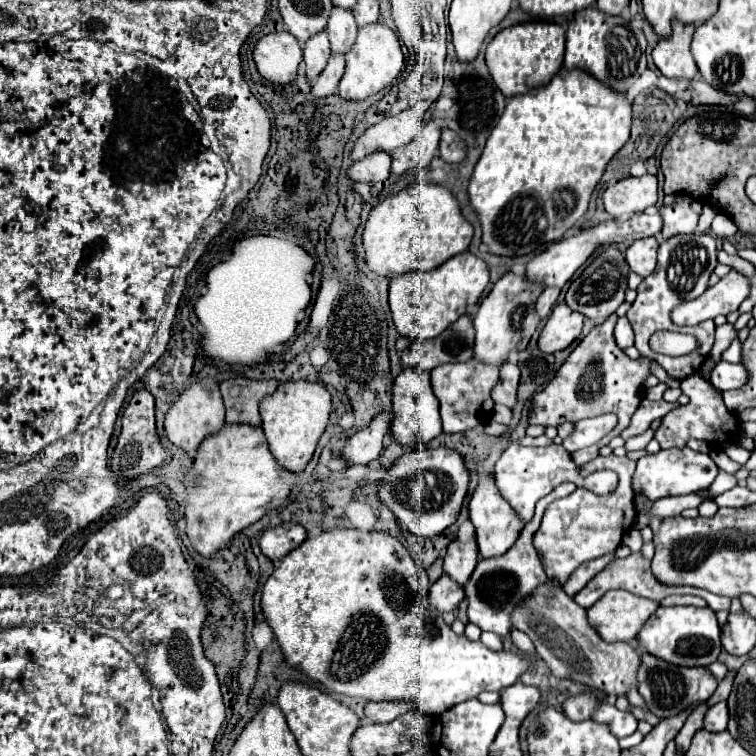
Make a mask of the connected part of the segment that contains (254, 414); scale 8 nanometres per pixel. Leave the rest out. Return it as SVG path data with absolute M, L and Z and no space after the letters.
M242 376L228 378L220 382L224 406L226 406L226 422L248 422L260 426L258 404L264 396L272 394L278 386L278 380L248 380Z

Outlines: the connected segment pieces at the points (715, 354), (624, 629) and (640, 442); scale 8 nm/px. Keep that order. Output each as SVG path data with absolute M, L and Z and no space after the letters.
M732 324L718 326L718 328L716 328L716 342L714 342L714 346L712 346L712 350L710 350L708 356L718 364L718 362L722 360L722 352L730 346L730 342L732 342L736 336L738 336L738 332L734 330Z
M606 592L594 606L586 608L590 626L606 642L628 642L632 644L640 626L658 608L656 602L624 592Z
M646 430L644 434L626 440L626 450L628 450L628 452L632 452L632 450L644 450L646 444L648 444L652 438L654 438L654 432L652 432L652 430Z

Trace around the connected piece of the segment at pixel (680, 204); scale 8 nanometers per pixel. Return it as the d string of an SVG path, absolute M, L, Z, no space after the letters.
M678 194L674 204L662 204L660 216L664 220L662 226L662 238L670 238L674 234L692 234L698 224L698 214L690 208L694 198L688 198L686 194Z

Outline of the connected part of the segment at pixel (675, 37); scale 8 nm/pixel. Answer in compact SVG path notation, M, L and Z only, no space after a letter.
M674 22L672 36L668 40L660 40L652 52L654 64L666 78L676 80L692 80L698 72L696 62L690 54L690 42L694 34L694 26Z

